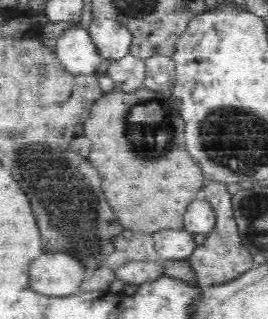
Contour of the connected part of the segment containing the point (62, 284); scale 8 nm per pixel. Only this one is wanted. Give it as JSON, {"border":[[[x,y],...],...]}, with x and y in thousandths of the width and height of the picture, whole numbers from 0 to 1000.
{"border":[[[160,796],[108,840],[108,903],[168,928],[257,928],[295,915],[325,846],[246,796]]]}

